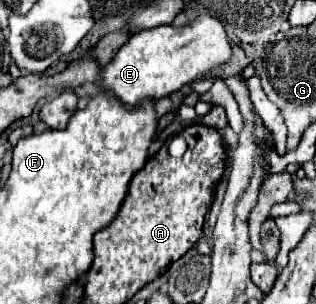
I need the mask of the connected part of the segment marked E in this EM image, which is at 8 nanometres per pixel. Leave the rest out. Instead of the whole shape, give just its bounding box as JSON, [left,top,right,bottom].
[99,16,231,104]

